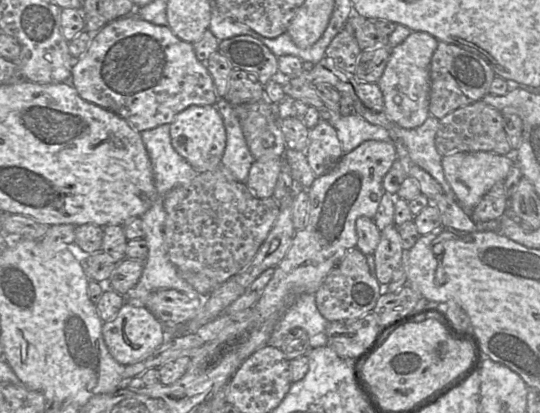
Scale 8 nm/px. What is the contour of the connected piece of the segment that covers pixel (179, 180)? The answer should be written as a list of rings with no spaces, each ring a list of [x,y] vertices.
[[[170,124],[140,132],[149,155],[154,183],[159,195],[164,196],[173,188],[189,185],[192,181],[218,183],[235,181],[229,169],[220,165],[214,171],[196,171],[172,146]]]

